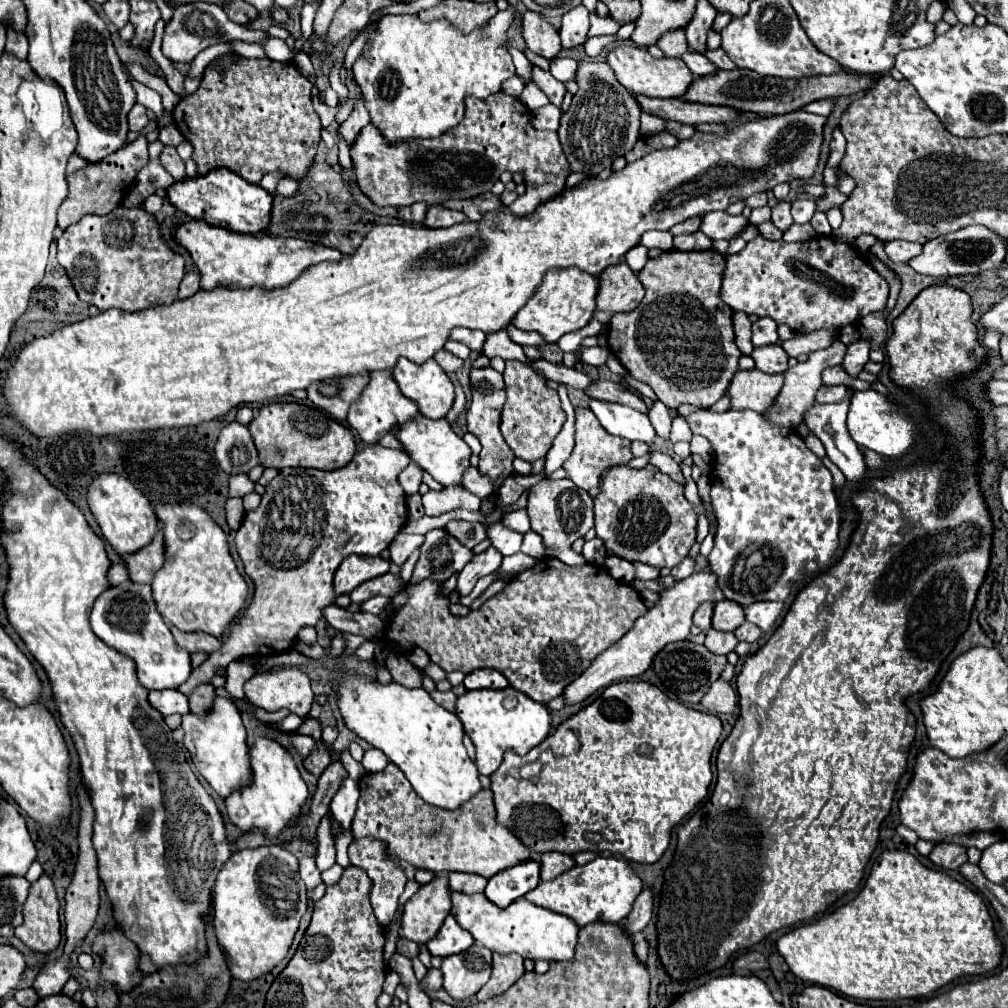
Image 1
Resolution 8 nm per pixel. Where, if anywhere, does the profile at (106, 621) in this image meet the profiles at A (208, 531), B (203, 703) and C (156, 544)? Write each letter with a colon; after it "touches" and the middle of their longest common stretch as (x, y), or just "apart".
A: touches (157, 605)
B: touches (188, 704)
C: touches (138, 582)

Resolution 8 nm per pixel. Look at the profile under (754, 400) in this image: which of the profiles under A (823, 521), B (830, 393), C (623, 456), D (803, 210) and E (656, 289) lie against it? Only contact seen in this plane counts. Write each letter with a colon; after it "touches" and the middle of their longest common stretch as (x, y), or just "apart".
A: touches (750, 409)
B: apart
C: apart
D: apart
E: touches (730, 380)

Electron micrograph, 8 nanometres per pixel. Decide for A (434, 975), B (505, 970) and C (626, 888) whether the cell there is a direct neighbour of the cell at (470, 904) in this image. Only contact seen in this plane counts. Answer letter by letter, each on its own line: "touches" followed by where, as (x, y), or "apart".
A: apart
B: touches (509, 953)
C: touches (553, 911)

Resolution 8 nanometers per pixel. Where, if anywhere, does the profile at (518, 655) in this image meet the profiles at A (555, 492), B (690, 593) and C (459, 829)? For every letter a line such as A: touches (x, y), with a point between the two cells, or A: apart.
A: touches (569, 565)
B: touches (603, 651)
C: apart

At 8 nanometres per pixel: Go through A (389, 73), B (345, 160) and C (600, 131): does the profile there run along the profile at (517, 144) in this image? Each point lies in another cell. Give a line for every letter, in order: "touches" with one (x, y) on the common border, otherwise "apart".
A: touches (441, 133)
B: touches (351, 156)
C: touches (563, 151)

